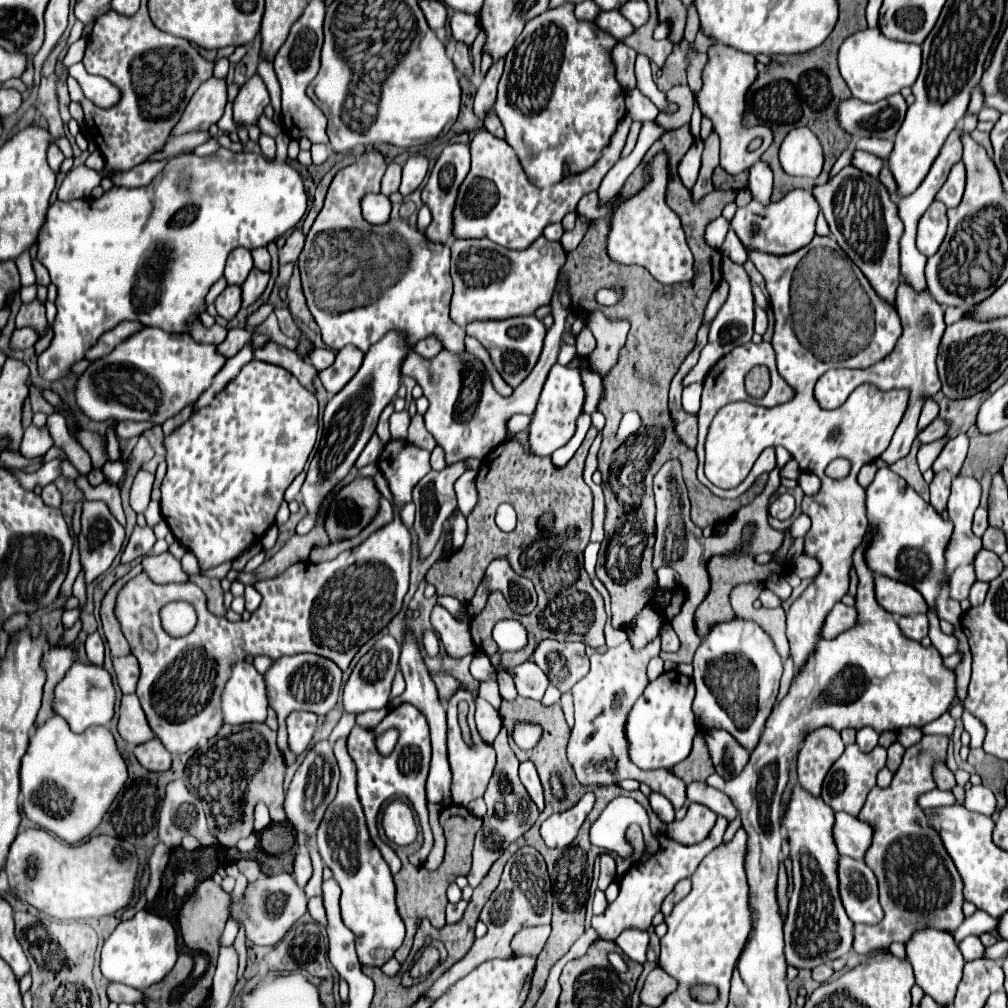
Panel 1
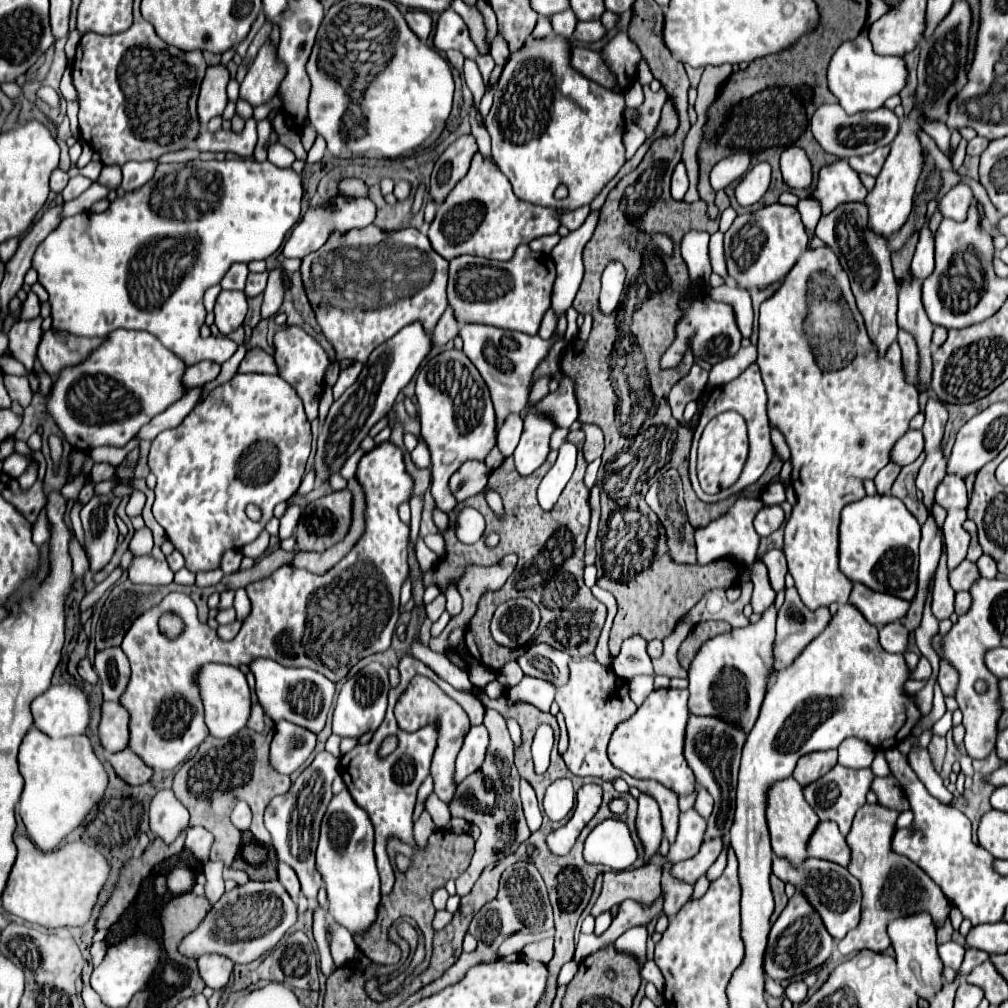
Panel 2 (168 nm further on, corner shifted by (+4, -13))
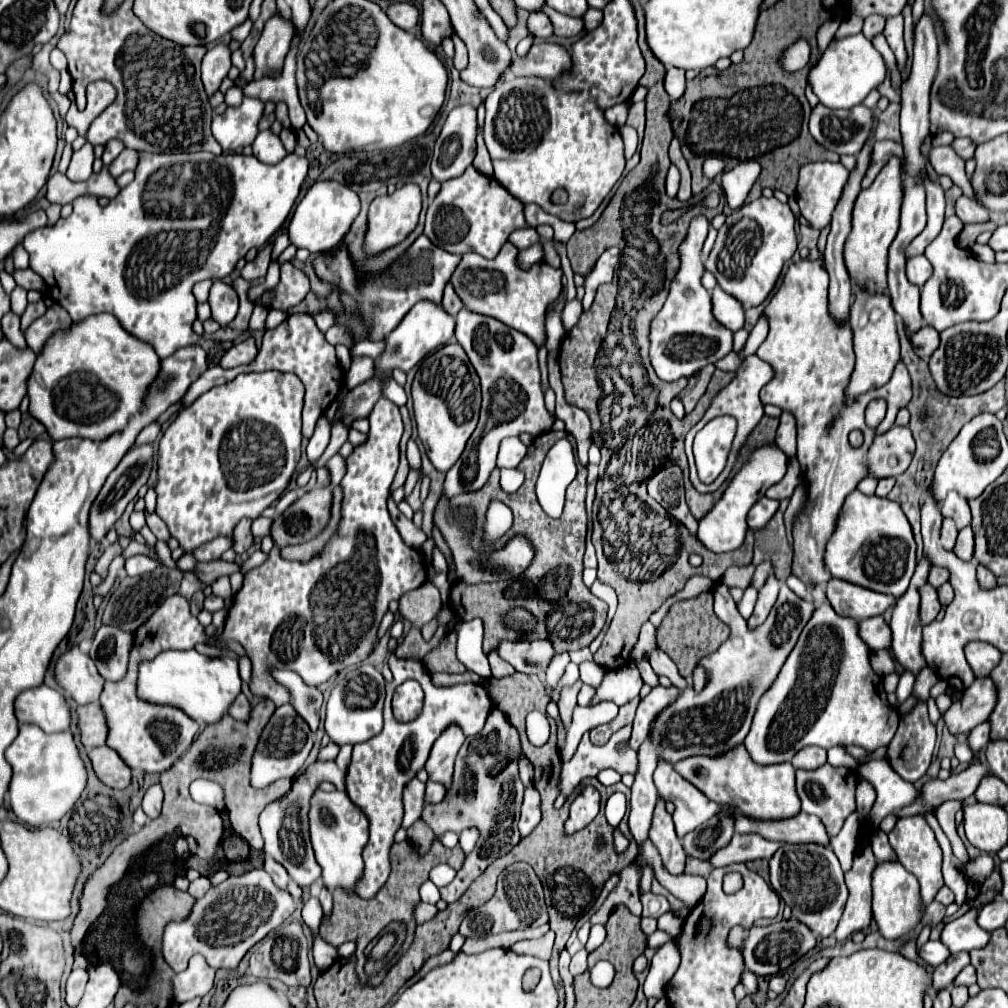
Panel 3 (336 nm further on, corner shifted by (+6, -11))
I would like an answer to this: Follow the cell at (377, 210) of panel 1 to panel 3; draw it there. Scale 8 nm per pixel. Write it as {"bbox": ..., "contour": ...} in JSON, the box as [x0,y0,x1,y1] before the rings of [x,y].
{"bbox":[289,181,361,253],"contour":[[[317,181],[301,199],[301,203],[295,207],[293,219],[289,223],[289,239],[295,247],[307,249],[309,253],[327,251],[335,247],[339,241],[343,241],[345,233],[357,219],[359,211],[361,211],[361,201],[355,191],[343,187],[337,181]]]}

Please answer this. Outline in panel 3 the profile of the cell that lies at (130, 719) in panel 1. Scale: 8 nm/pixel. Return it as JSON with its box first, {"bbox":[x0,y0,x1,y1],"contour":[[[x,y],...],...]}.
{"bbox":[77,703,109,749],"contour":[[[89,703],[77,709],[79,715],[79,729],[81,729],[81,743],[85,749],[95,749],[107,743],[109,725],[103,715],[103,709],[99,703]]]}

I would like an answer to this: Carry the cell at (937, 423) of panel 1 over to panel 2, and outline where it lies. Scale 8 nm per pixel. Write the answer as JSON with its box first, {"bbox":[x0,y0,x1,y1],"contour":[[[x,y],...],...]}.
{"bbox":[891,429,923,467],"contour":[[[909,429],[903,437],[897,439],[897,443],[891,449],[891,461],[897,463],[899,467],[905,467],[909,463],[913,463],[923,451],[923,435],[921,431],[913,431]]]}

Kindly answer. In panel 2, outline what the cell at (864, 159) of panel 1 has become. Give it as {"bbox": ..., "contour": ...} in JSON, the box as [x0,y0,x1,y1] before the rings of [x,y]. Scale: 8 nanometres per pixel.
{"bbox":[811,159,867,215],"contour":[[[839,159],[819,171],[817,187],[811,197],[821,203],[821,211],[825,215],[837,209],[837,205],[863,201],[865,195],[867,189],[859,181],[859,175],[849,167],[847,159]]]}

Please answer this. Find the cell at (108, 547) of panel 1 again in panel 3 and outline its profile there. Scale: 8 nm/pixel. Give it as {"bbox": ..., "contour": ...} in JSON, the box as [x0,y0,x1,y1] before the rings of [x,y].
{"bbox":[89,445,153,541],"contour":[[[143,445],[137,449],[131,449],[119,463],[119,467],[115,467],[115,471],[111,471],[111,475],[107,477],[105,485],[101,487],[99,495],[95,497],[91,511],[89,511],[89,535],[97,541],[103,541],[107,531],[113,527],[113,523],[123,515],[127,503],[137,495],[139,487],[145,485],[149,471],[153,465],[153,447],[151,445]]]}

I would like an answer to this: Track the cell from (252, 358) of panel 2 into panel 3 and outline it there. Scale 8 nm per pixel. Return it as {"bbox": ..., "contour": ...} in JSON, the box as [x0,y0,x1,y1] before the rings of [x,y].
{"bbox":[221,335,259,369],"contour":[[[251,335],[251,337],[247,337],[247,339],[235,343],[235,345],[227,351],[227,355],[223,355],[221,367],[233,369],[233,367],[241,367],[241,365],[251,365],[251,363],[255,361],[257,353],[259,353],[259,351],[257,351],[257,345],[255,345],[255,337]]]}

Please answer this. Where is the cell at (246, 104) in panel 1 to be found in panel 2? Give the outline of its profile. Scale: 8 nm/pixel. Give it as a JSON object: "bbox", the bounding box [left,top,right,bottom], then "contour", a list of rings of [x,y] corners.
{"bbox":[241,39,285,107],"contour":[[[267,39],[241,83],[241,97],[247,99],[253,107],[267,103],[279,91],[279,81],[283,81],[283,77],[285,65],[281,65],[275,45],[271,39]]]}

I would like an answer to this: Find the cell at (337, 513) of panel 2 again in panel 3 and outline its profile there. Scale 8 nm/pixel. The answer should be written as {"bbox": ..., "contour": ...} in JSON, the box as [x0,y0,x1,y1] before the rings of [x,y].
{"bbox":[271,487,333,545],"contour":[[[317,487],[299,497],[281,517],[273,521],[271,537],[275,545],[301,545],[315,539],[329,523],[333,493],[329,487]]]}

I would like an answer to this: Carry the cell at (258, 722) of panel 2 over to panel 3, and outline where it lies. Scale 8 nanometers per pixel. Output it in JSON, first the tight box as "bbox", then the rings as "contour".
{"bbox":[229,693,251,721],"contour":[[[241,693],[237,699],[235,699],[235,703],[231,705],[231,709],[229,709],[229,715],[233,717],[233,719],[239,719],[239,721],[249,721],[249,717],[251,717],[251,703],[247,701],[247,697]]]}

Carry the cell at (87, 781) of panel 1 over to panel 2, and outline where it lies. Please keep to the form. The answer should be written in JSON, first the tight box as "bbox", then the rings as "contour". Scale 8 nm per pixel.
{"bbox":[17,727,107,851],"contour":[[[35,727],[23,737],[17,761],[25,779],[25,789],[19,799],[19,815],[33,843],[43,851],[51,851],[59,847],[63,837],[79,827],[91,807],[101,801],[107,789],[107,773],[85,735],[57,741]]]}

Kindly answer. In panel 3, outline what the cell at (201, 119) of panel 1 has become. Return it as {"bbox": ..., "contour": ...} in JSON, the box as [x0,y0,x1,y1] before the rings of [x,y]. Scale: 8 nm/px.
{"bbox":[201,45,231,97],"contour":[[[215,45],[207,51],[201,65],[201,79],[205,85],[205,93],[211,97],[215,91],[219,91],[221,81],[227,77],[227,71],[231,69],[231,51],[227,45]]]}

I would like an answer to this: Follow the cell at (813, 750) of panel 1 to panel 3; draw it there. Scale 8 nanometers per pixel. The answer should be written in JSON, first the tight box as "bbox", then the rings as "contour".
{"bbox":[791,747,827,771],"contour":[[[807,747],[807,749],[799,751],[799,755],[795,755],[795,759],[791,763],[795,769],[813,771],[815,767],[821,767],[827,763],[827,751],[819,749],[819,747]]]}

